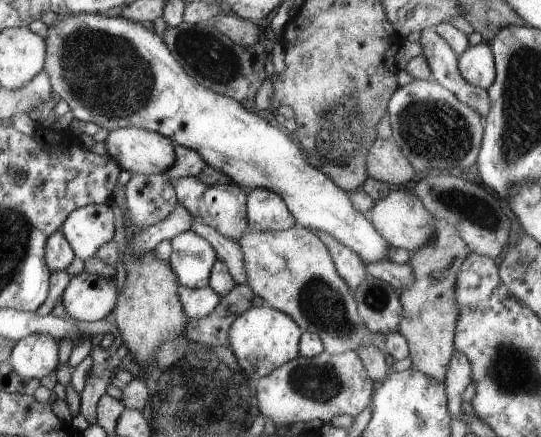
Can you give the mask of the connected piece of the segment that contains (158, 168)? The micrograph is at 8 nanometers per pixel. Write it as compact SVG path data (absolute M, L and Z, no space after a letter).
M137 127L120 128L108 132L104 141L107 156L119 163L121 170L132 174L164 174L175 163L175 143L159 133Z

